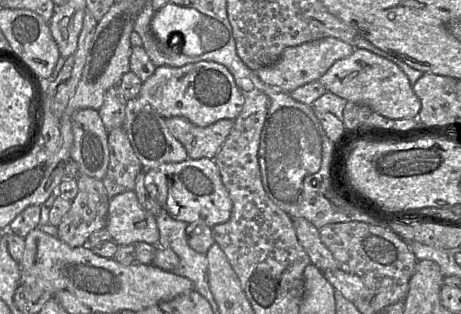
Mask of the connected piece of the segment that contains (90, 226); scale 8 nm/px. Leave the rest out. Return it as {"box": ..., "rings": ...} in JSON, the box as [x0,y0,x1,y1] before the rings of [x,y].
{"box":[56,175,110,247],"rings":[[[80,175],[78,193],[71,207],[57,226],[56,236],[71,247],[87,245],[89,236],[104,229],[110,197],[100,179]]]}

